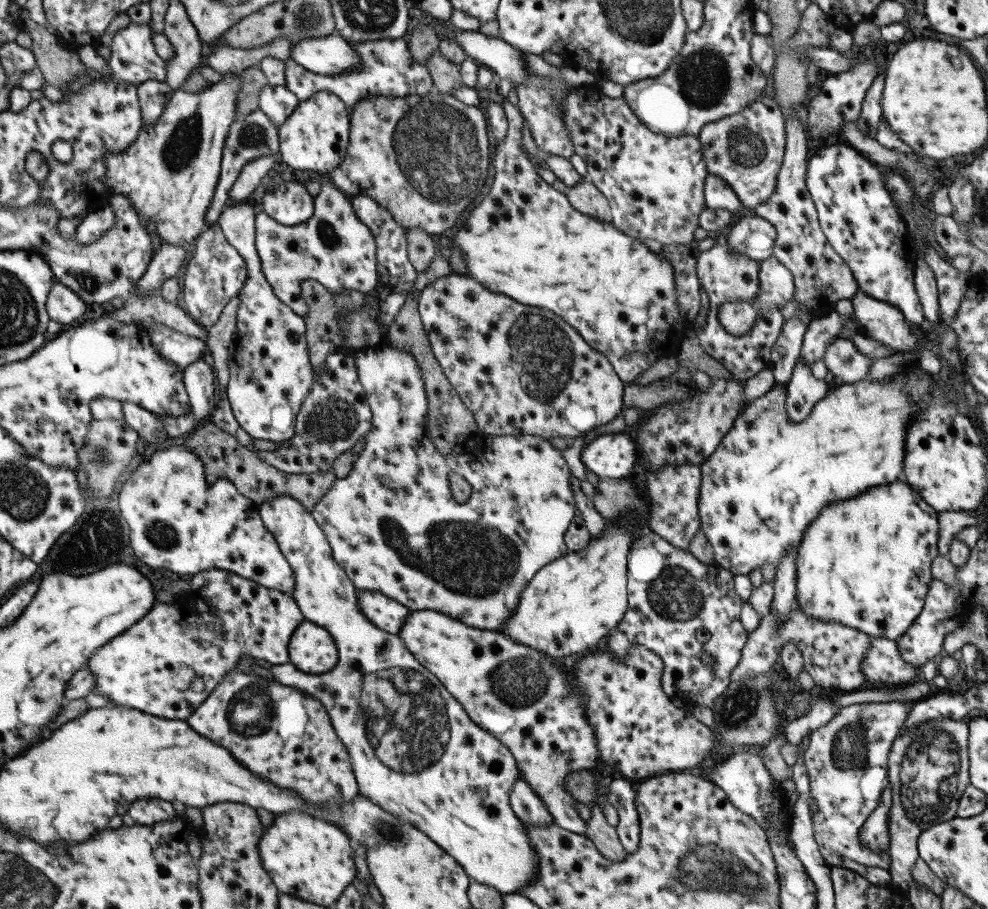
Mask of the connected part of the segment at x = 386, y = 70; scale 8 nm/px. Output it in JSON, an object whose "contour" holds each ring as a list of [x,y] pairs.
{"contour":[[[405,38],[347,42],[355,50],[355,54],[359,56],[359,67],[353,67],[353,69],[347,69],[347,71],[333,75],[321,75],[309,72],[299,64],[295,64],[291,58],[287,58],[283,61],[285,63],[285,88],[290,90],[300,101],[311,98],[317,92],[335,94],[335,97],[343,102],[349,113],[353,104],[357,104],[365,96],[403,98],[403,96],[411,96],[411,94],[421,96],[421,94],[434,90],[426,67],[413,60]]]}

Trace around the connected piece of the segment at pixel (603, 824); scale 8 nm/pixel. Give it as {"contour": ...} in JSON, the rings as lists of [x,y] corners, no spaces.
{"contour":[[[593,802],[590,807],[590,818],[585,823],[585,836],[593,842],[596,850],[610,862],[620,862],[626,857],[626,852],[618,842],[614,826],[609,825],[602,815],[601,806]]]}

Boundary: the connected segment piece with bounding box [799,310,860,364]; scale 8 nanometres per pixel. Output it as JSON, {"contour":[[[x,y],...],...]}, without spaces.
{"contour":[[[827,313],[823,316],[811,318],[805,333],[803,333],[800,356],[806,364],[812,364],[821,359],[825,353],[825,346],[831,344],[831,340],[845,339],[851,340],[854,335],[860,334],[860,331],[853,331],[851,335],[843,335],[841,328],[845,330],[845,324],[848,317],[835,313]]]}

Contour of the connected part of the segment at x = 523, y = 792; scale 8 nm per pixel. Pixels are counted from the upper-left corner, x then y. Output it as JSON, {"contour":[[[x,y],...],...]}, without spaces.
{"contour":[[[520,778],[513,783],[509,792],[509,806],[522,823],[533,823],[539,826],[553,823],[549,810],[541,804],[537,794],[533,794],[529,784]]]}

